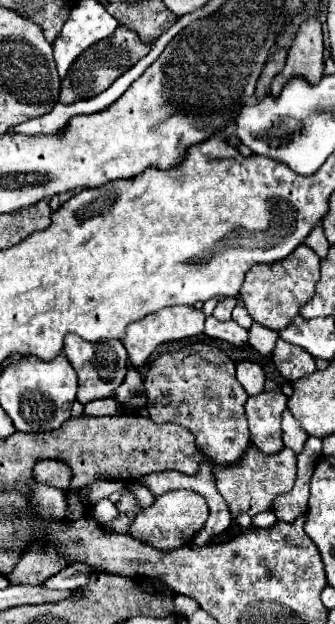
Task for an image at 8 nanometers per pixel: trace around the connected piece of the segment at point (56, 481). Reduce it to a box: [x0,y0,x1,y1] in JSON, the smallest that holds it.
[34,460,72,490]

